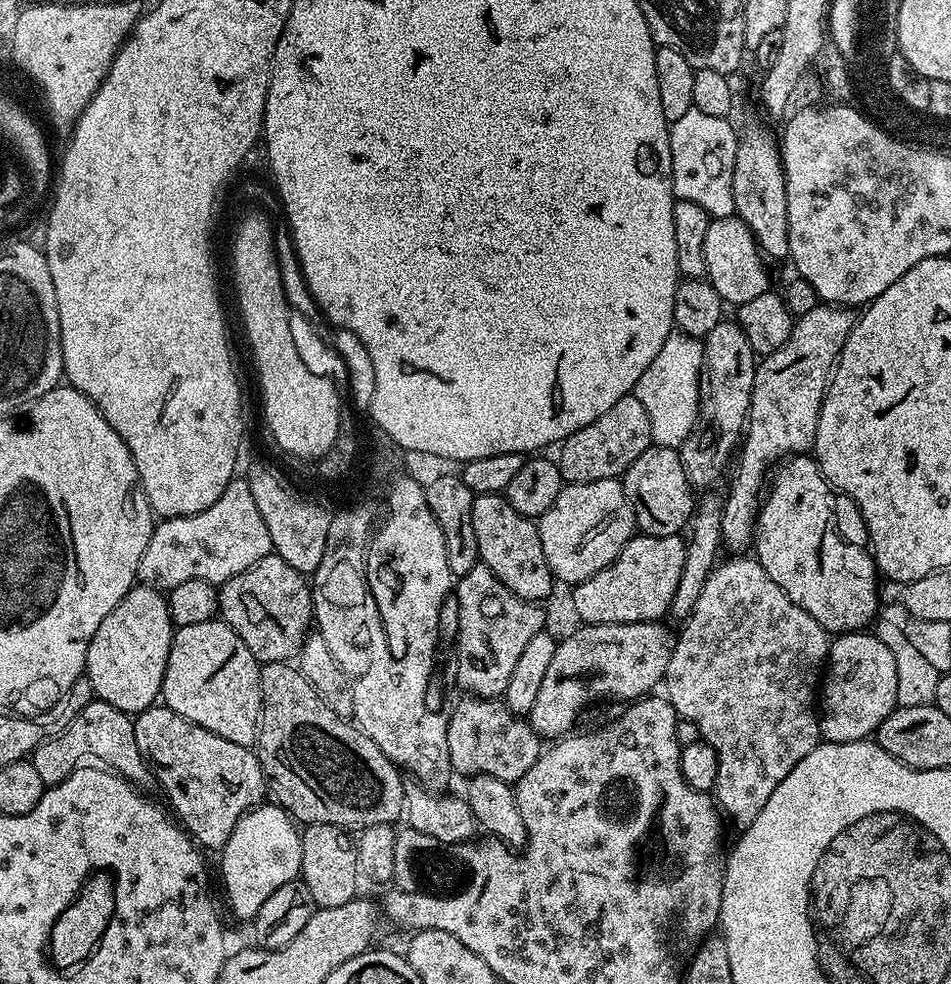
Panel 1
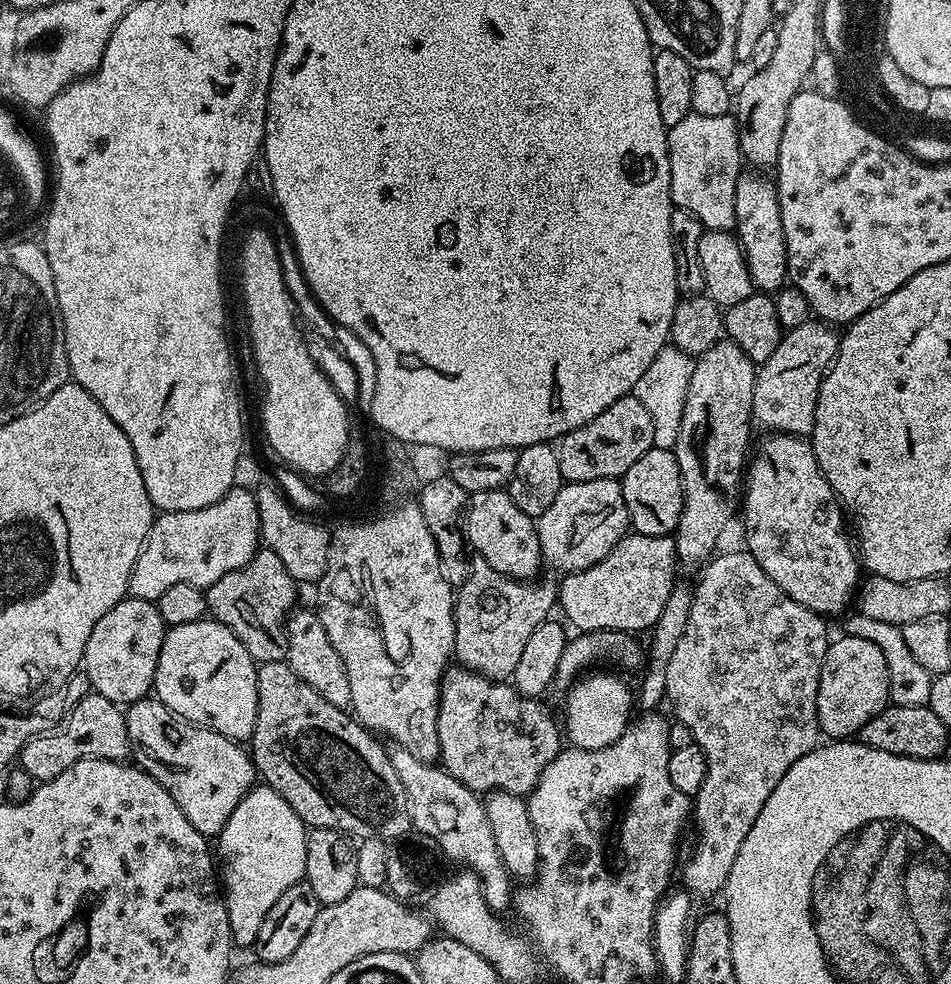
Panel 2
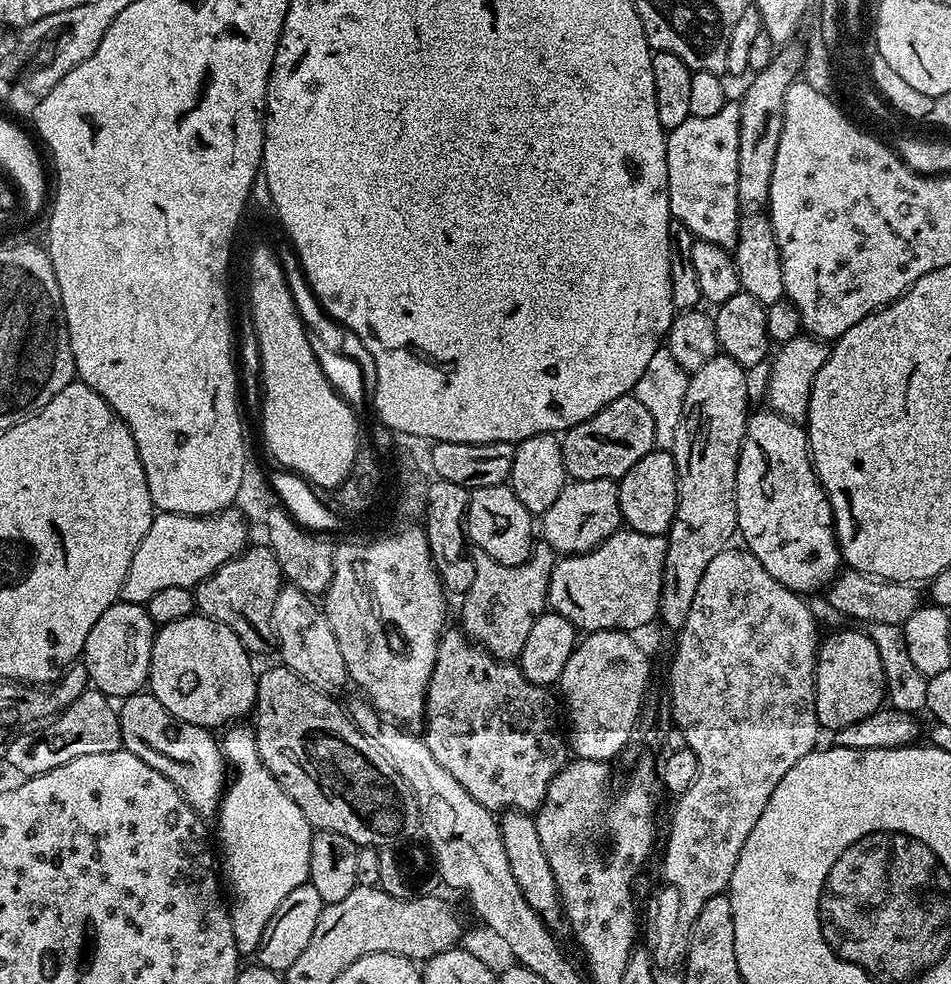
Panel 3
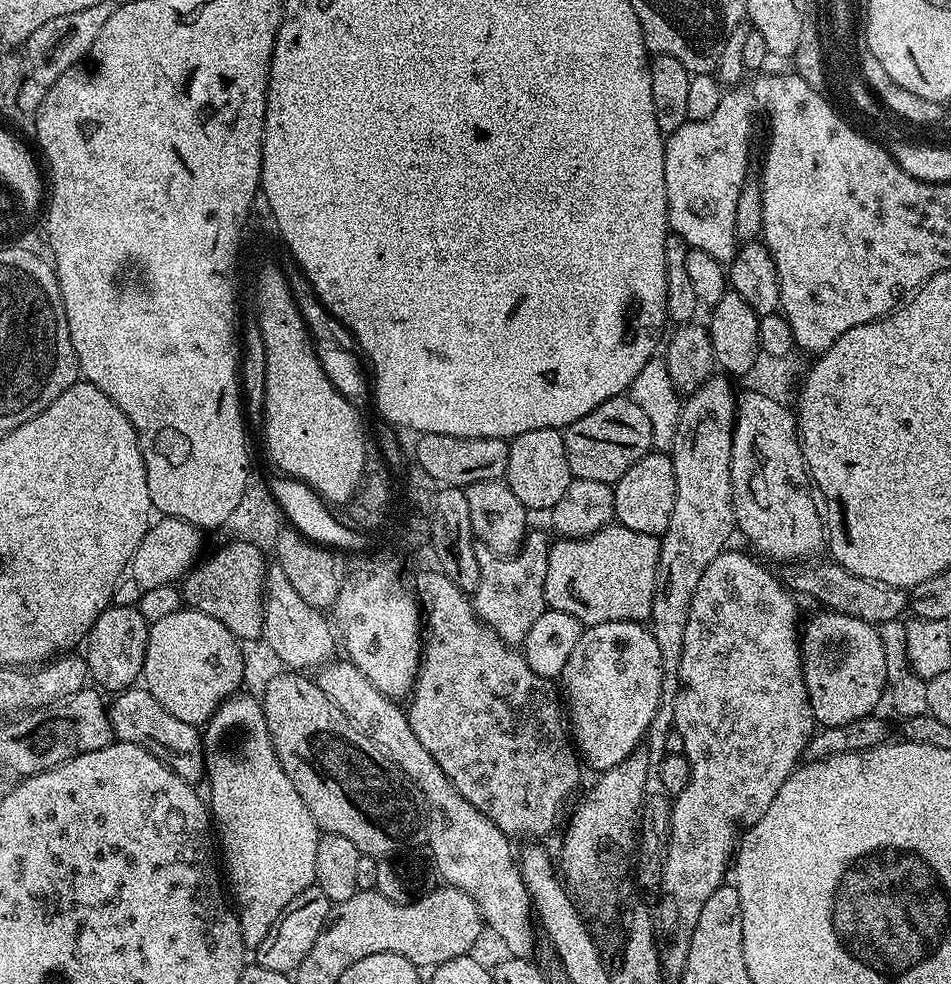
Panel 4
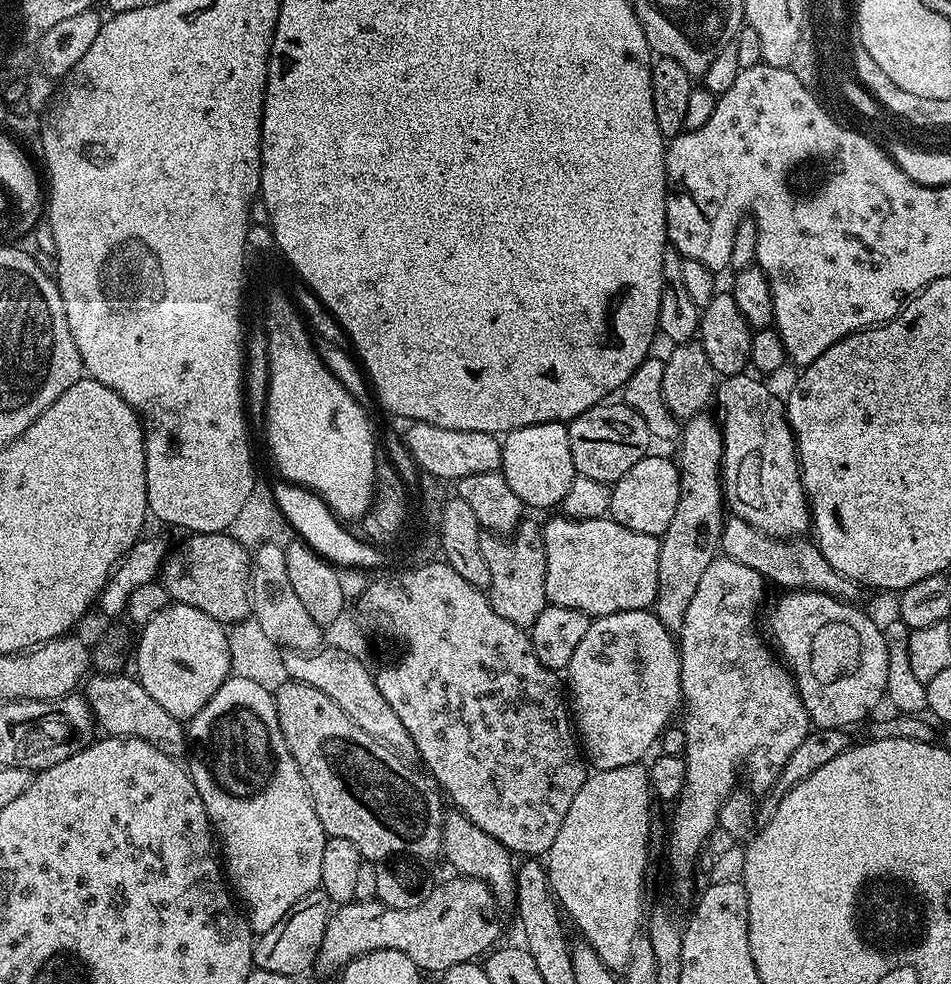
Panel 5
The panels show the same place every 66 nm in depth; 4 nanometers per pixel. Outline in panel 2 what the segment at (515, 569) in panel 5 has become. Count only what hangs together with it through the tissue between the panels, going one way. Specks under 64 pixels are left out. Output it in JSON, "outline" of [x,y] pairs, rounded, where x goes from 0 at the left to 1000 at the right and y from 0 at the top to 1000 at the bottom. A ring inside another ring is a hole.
{"outline":[[[497,568],[496,581],[490,591],[483,595],[477,606],[478,670],[505,687],[533,692],[540,677],[545,677],[557,644],[562,644],[562,640],[566,640],[569,632],[577,629],[586,617],[586,590],[572,588],[542,589],[532,583],[524,583],[524,579],[510,569]]]}

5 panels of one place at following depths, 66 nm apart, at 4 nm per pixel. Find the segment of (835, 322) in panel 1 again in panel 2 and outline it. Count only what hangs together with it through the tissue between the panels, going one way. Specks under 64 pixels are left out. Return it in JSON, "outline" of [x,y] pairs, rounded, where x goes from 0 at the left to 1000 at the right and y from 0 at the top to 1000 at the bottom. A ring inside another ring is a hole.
{"outline":[[[851,323],[843,331],[828,334],[818,348],[818,356],[805,364],[803,370],[798,371],[795,387],[793,388],[793,409],[791,410],[791,429],[796,436],[804,435],[808,441],[828,439],[830,443],[849,444],[856,433],[856,421],[860,409],[860,396],[866,386],[866,379],[871,377],[879,364],[879,357],[883,355],[883,341],[878,332],[863,327],[858,323]]]}

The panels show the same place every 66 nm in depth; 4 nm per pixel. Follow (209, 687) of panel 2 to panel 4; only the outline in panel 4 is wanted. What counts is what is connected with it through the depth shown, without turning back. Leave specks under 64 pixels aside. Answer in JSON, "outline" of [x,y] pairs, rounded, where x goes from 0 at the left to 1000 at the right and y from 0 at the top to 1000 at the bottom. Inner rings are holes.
{"outline":[[[190,616],[183,624],[162,632],[157,637],[149,684],[150,698],[162,709],[166,709],[168,716],[179,722],[183,730],[191,730],[191,734],[213,738],[226,726],[229,716],[253,702],[257,695],[258,664],[252,663],[252,659],[253,651],[238,636],[233,636],[229,628],[221,628],[221,624],[212,624],[203,618]]]}

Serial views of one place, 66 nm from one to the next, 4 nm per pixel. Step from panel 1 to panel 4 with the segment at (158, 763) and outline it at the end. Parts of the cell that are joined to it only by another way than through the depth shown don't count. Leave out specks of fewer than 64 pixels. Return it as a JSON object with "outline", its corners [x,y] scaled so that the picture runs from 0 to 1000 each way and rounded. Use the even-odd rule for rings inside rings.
{"outline":[[[150,697],[129,700],[119,711],[122,712],[117,712],[114,729],[118,735],[119,749],[125,755],[149,758],[149,762],[158,762],[162,770],[179,778],[179,783],[183,783],[183,787],[187,787],[192,793],[207,795],[206,793],[216,792],[212,744],[207,737],[191,734],[191,730],[183,730],[183,726],[170,718],[166,709],[158,706]]]}

